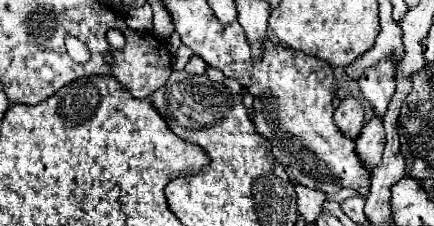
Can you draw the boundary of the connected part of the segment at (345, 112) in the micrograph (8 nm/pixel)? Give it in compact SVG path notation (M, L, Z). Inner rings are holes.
M354 96L344 98L334 112L334 122L344 134L348 134L350 138L356 138L364 124L364 108L360 98L354 98Z

